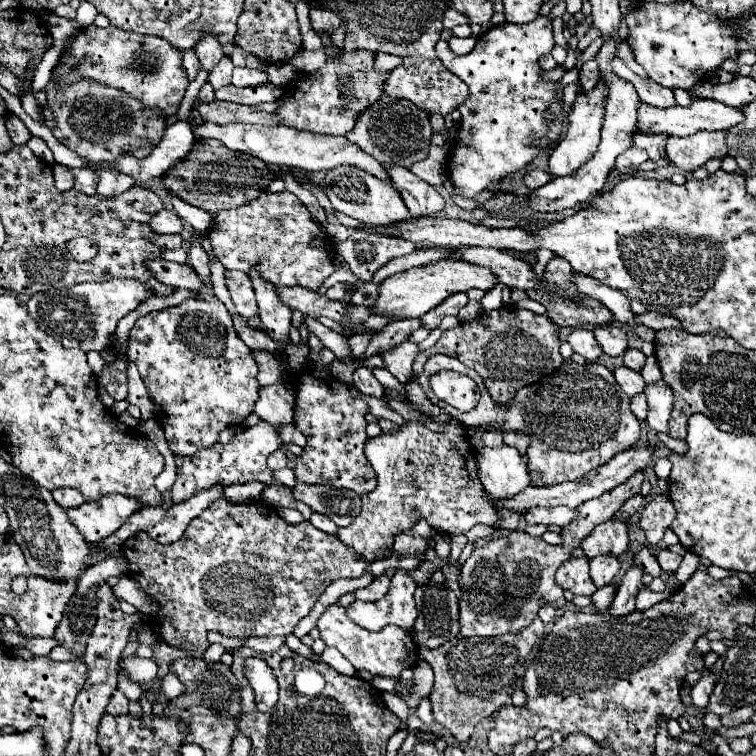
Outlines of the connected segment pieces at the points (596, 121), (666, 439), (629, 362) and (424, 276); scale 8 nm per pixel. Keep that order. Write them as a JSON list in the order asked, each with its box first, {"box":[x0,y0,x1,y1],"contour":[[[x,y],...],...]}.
[{"box":[550,82,608,176],"contour":[[[598,82],[596,88],[592,88],[588,92],[580,92],[576,96],[576,100],[572,102],[570,114],[568,114],[566,136],[558,142],[558,146],[550,154],[550,174],[552,176],[568,176],[568,174],[576,172],[576,168],[580,168],[580,164],[584,164],[584,160],[588,160],[592,156],[592,152],[596,152],[598,142],[600,142],[602,122],[604,122],[606,98],[608,98],[608,86],[604,82]]]},{"box":[657,432,688,455],"contour":[[[662,432],[657,435],[659,440],[663,442],[672,452],[680,455],[687,453],[688,447],[685,440],[672,438],[668,434]]]},{"box":[624,348,646,372],"contour":[[[630,348],[630,350],[624,354],[624,366],[626,366],[626,368],[640,372],[644,364],[646,364],[646,356],[642,354],[642,350]]]},{"box":[372,258,498,318],"contour":[[[444,258],[444,260],[436,260],[428,266],[410,268],[406,272],[398,272],[398,274],[386,278],[380,284],[380,296],[372,308],[372,314],[398,316],[398,318],[418,318],[424,312],[442,304],[448,296],[452,296],[456,292],[468,292],[470,288],[478,288],[478,290],[488,292],[496,284],[498,284],[498,278],[490,268],[476,266],[476,264],[470,264],[464,260]]]}]

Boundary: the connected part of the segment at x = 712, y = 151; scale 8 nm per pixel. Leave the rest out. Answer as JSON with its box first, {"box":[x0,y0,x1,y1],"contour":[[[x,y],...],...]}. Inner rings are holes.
{"box":[666,132,728,172],"contour":[[[698,132],[692,136],[670,136],[666,154],[674,166],[684,172],[694,172],[708,158],[724,158],[728,154],[726,132]]]}

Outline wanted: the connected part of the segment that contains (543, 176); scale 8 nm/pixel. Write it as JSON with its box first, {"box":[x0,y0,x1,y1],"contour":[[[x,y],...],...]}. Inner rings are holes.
{"box":[524,170,552,190],"contour":[[[530,170],[524,178],[524,184],[528,186],[528,190],[534,190],[534,188],[540,188],[544,184],[548,184],[552,180],[552,176],[544,170]]]}

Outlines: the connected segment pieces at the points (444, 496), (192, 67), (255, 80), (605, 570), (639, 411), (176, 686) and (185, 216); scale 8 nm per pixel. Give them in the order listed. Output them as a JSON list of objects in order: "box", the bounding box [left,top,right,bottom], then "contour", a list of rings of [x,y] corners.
[{"box":[338,420,502,562],"contour":[[[458,420],[444,424],[444,432],[430,432],[418,422],[408,422],[396,434],[370,438],[366,458],[378,474],[374,492],[362,496],[362,512],[352,526],[340,528],[338,538],[372,562],[388,550],[394,536],[412,528],[418,518],[426,518],[432,528],[446,534],[466,534],[476,524],[500,528],[502,516],[484,504],[484,488],[476,472],[476,452],[464,438]]]},{"box":[182,50,200,82],"contour":[[[184,50],[182,52],[182,58],[184,58],[184,68],[186,68],[186,74],[188,74],[188,80],[192,82],[200,70],[200,64],[196,60],[196,54],[192,50]]]},{"box":[232,68,268,88],"contour":[[[234,68],[234,76],[232,76],[232,84],[238,88],[252,88],[252,86],[260,86],[268,82],[268,74],[262,70],[250,70],[250,68]]]},{"box":[590,556,620,588],"contour":[[[596,556],[590,560],[590,576],[598,588],[610,584],[620,572],[620,560],[616,556]]]},{"box":[632,396,646,424],"contour":[[[634,396],[632,398],[632,412],[638,416],[638,420],[644,424],[646,422],[646,396]]]},{"box":[162,672,186,700],"contour":[[[168,672],[168,674],[162,678],[162,694],[164,694],[168,700],[174,700],[174,698],[182,696],[184,692],[186,692],[186,688],[184,688],[184,684],[180,682],[174,672]]]},{"box":[172,196,212,232],"contour":[[[172,196],[172,204],[174,204],[174,210],[178,212],[178,216],[182,220],[186,220],[192,228],[200,230],[200,232],[208,232],[210,226],[212,226],[212,214],[210,212],[204,212],[204,210],[198,210],[182,200],[178,200],[178,196]]]}]

